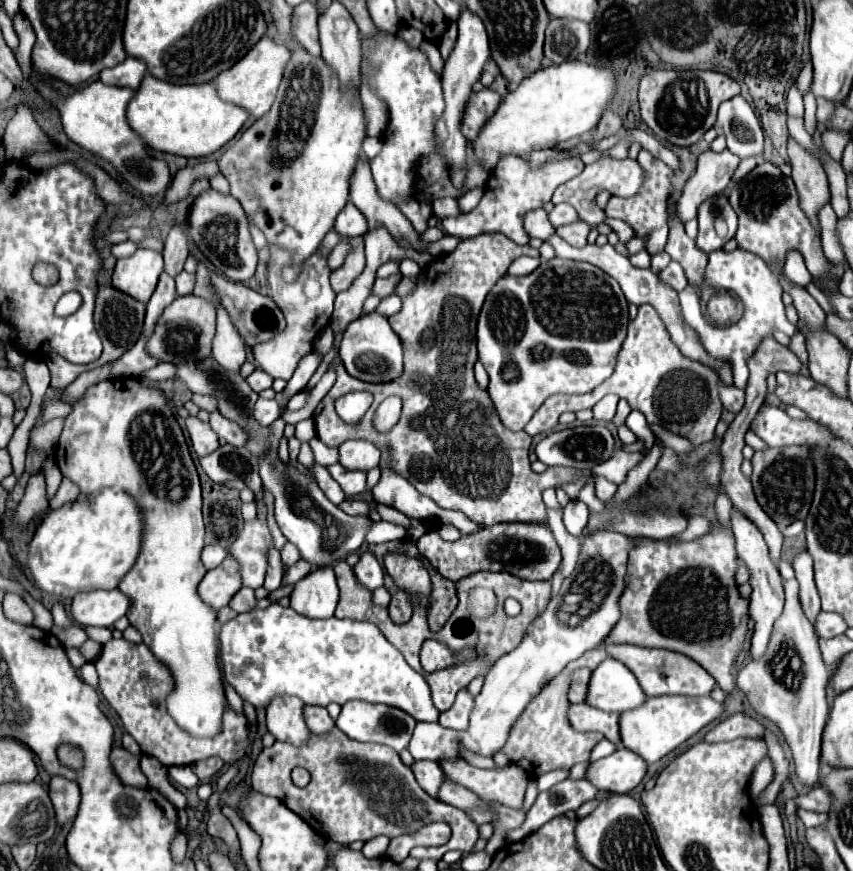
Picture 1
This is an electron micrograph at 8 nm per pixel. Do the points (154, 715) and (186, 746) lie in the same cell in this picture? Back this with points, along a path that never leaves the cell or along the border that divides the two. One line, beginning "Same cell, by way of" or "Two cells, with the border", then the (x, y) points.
Same cell, by way of (173, 727)

